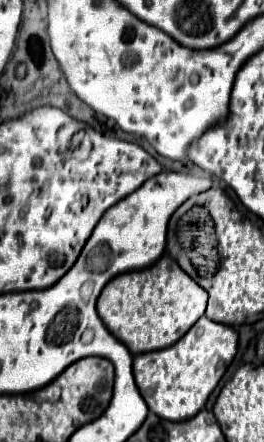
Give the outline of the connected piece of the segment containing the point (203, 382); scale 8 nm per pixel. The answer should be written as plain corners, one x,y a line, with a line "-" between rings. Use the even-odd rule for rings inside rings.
201,317
173,347
135,355
135,383
149,411
167,421
185,421
197,415
233,361
237,353
237,339
239,335
233,327

